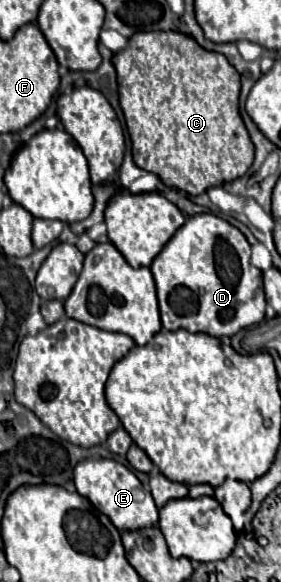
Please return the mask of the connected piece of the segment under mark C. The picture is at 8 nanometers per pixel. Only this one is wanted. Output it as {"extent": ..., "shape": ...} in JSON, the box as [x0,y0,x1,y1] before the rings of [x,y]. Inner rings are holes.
{"extent":[113,32,253,196],"shape":[[[137,32],[129,38],[129,44],[125,50],[113,54],[113,66],[117,70],[117,80],[119,80],[119,104],[123,108],[123,116],[125,116],[125,124],[127,124],[127,132],[129,132],[129,138],[131,138],[131,146],[133,146],[133,162],[147,170],[147,172],[153,172],[161,178],[161,182],[165,186],[171,186],[171,188],[179,188],[183,190],[185,194],[189,196],[197,196],[197,194],[203,194],[207,188],[211,186],[221,186],[225,182],[233,182],[235,178],[243,176],[249,166],[253,164],[253,142],[249,140],[249,134],[245,130],[245,124],[239,116],[239,74],[237,70],[229,64],[229,60],[219,54],[219,52],[209,52],[205,48],[201,48],[191,36],[185,36],[181,32]]]}

